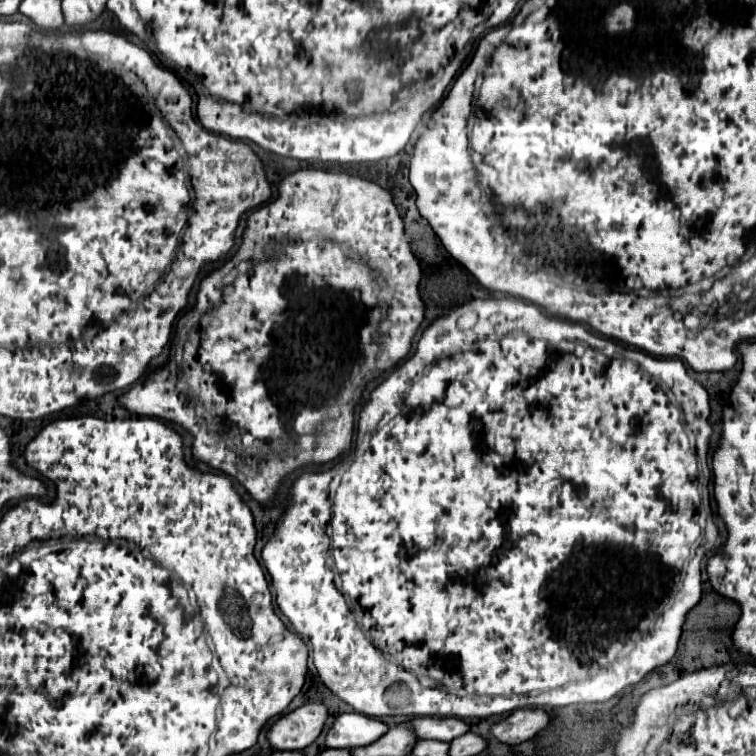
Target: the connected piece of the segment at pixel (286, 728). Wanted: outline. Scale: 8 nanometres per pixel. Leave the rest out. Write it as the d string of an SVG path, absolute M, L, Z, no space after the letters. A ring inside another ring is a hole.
M308 703L296 711L282 715L272 727L266 729L268 743L278 751L302 751L316 741L328 717L322 703Z

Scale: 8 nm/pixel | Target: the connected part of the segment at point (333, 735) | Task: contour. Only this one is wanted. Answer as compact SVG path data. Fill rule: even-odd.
M342 713L336 717L336 721L326 733L326 747L350 749L366 745L382 737L386 731L388 727L380 719L362 713Z

